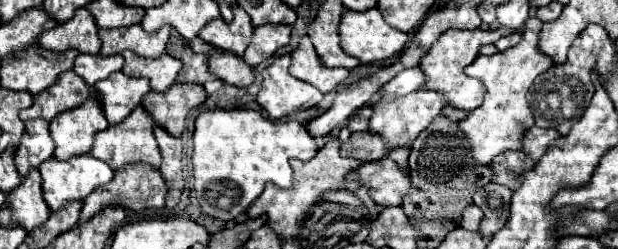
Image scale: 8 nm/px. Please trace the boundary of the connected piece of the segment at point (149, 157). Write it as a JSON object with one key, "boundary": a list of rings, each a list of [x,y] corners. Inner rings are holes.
{"boundary":[[[138,106],[138,110],[134,110],[134,114],[130,114],[130,118],[126,118],[126,122],[122,122],[122,126],[108,126],[106,130],[102,130],[98,136],[94,136],[94,146],[90,150],[90,154],[98,160],[108,162],[114,170],[132,164],[132,162],[150,162],[152,166],[160,166],[160,150],[158,150],[158,142],[152,134],[154,128],[154,118],[150,118],[150,114],[146,114],[146,110],[142,110]]]}

